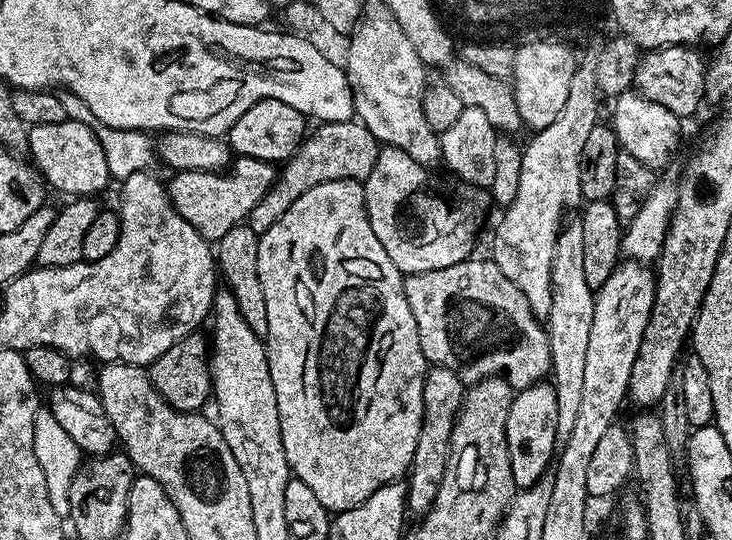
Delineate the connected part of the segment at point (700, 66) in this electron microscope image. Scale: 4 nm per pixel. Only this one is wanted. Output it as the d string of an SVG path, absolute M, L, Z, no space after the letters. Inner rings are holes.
M675 44L669 48L654 48L645 51L634 74L634 88L650 102L658 102L670 110L670 114L681 118L692 116L705 103L706 56L701 49L687 44Z

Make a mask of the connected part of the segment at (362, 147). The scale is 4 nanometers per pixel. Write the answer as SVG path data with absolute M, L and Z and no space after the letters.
M353 118L346 122L320 122L315 125L316 129L305 135L304 141L294 155L283 161L279 169L276 181L266 190L262 202L250 210L247 225L253 228L257 234L270 230L306 190L314 190L322 182L334 182L335 180L359 180L363 181L374 170L374 162L378 162L378 154L381 150L380 141L366 130L366 126L359 119Z

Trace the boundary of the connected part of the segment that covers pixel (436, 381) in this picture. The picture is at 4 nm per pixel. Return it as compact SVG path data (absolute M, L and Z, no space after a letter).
M435 366L429 367L424 376L424 417L422 430L418 434L418 446L414 446L414 458L406 473L408 490L407 511L423 517L430 510L434 498L438 494L438 486L442 486L442 474L446 474L448 455L450 454L450 438L454 430L456 416L460 412L460 404L464 401L466 385L460 381L454 370L446 370Z

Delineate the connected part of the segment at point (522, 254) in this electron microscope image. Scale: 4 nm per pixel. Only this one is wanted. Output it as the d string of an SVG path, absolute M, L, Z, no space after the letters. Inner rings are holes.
M581 63L570 82L570 95L562 105L558 118L554 118L550 126L533 131L532 141L528 145L526 143L523 145L518 192L508 207L503 209L504 217L497 222L496 233L492 236L490 259L498 266L498 270L502 270L502 274L506 274L506 278L510 278L510 282L514 282L514 286L518 286L518 290L522 290L522 294L526 294L526 302L530 304L530 310L537 318L547 318L550 314L550 270L554 258L554 246L562 231L560 215L567 208L575 209L581 203L582 145L585 144L590 130L594 130L594 126L601 119L600 103L602 100L596 91L596 69L591 63Z

